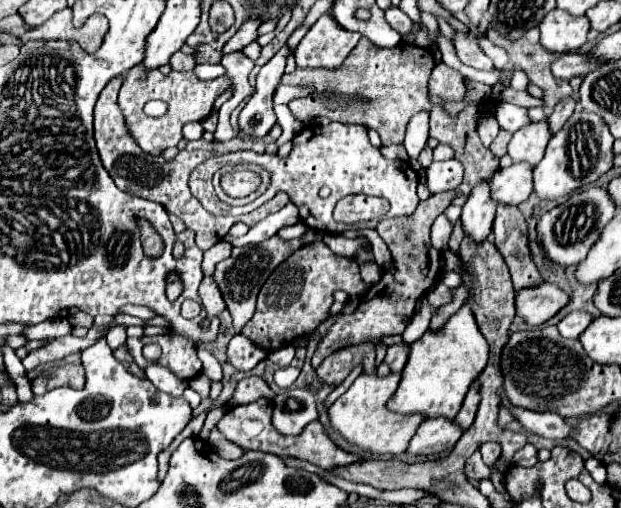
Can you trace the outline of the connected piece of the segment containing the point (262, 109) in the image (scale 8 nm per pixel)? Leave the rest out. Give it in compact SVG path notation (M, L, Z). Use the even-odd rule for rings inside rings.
M282 47L258 73L256 87L244 109L238 117L238 129L242 135L250 139L264 139L272 125L276 123L276 115L272 111L272 95L284 75L288 49Z

